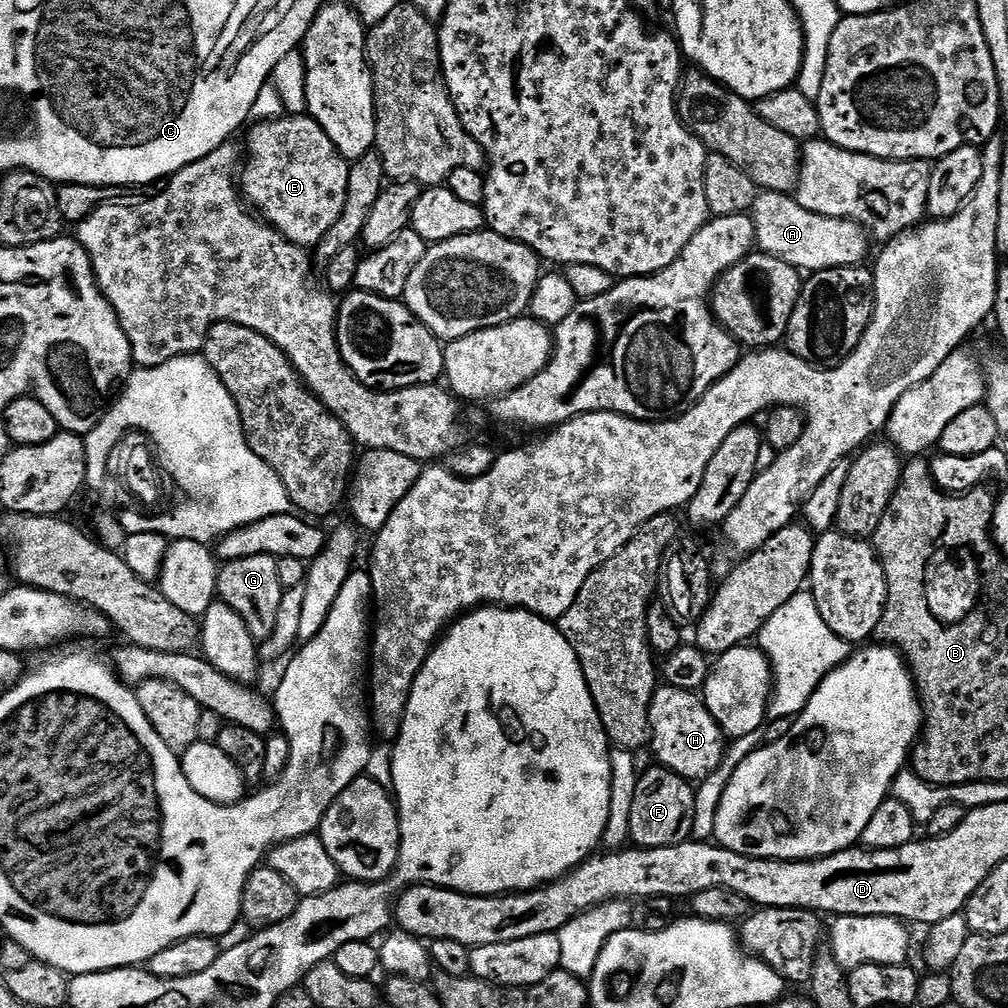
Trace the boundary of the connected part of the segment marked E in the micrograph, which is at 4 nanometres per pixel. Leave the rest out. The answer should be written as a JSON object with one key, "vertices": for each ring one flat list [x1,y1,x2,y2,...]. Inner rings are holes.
{"vertices":[[313,116,281,117,281,120,253,123,247,129,248,148,246,144,246,159,238,183,247,203,263,219,290,242,311,249,342,215,348,197,350,164]]}

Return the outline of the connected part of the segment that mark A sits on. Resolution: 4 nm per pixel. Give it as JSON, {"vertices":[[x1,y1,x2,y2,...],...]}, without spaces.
{"vertices":[[761,191,750,215,756,223,759,251,782,258,782,262,805,273,825,272,831,268,854,268,863,265,868,256,870,236,864,227,852,220,826,218,822,214,814,214,791,195]]}

